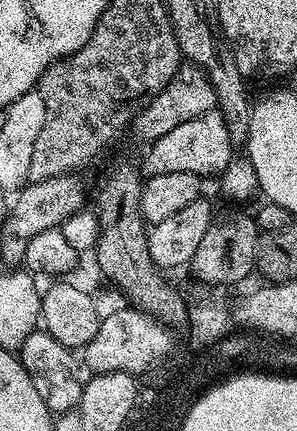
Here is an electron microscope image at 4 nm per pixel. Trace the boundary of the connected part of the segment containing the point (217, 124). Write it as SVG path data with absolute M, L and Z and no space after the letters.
M216 109L194 117L194 121L186 121L183 125L177 125L175 129L170 129L170 133L151 140L149 147L152 148L149 149L148 156L144 159L144 169L142 167L143 174L148 177L169 175L170 173L194 173L201 177L207 177L207 175L219 177L234 158L234 151L232 151L234 150L234 144L228 132L228 126L219 110Z

